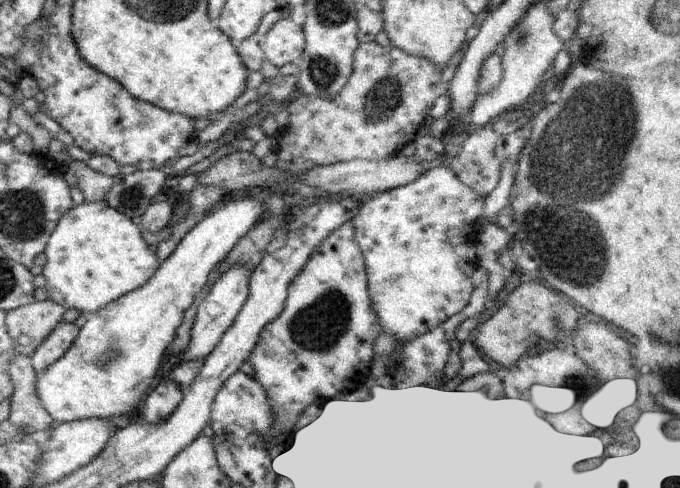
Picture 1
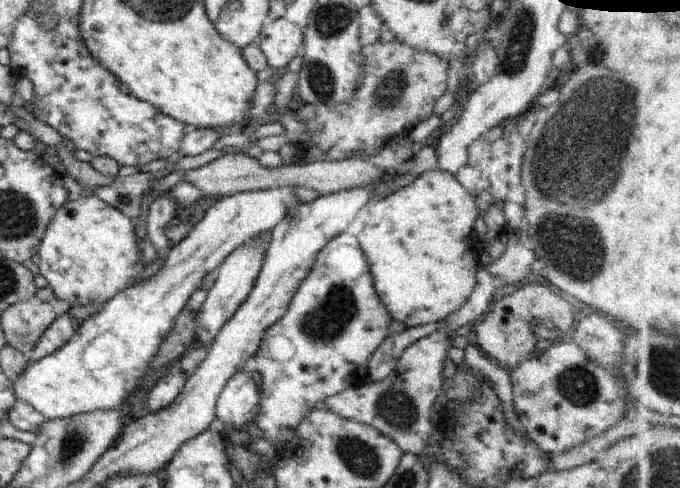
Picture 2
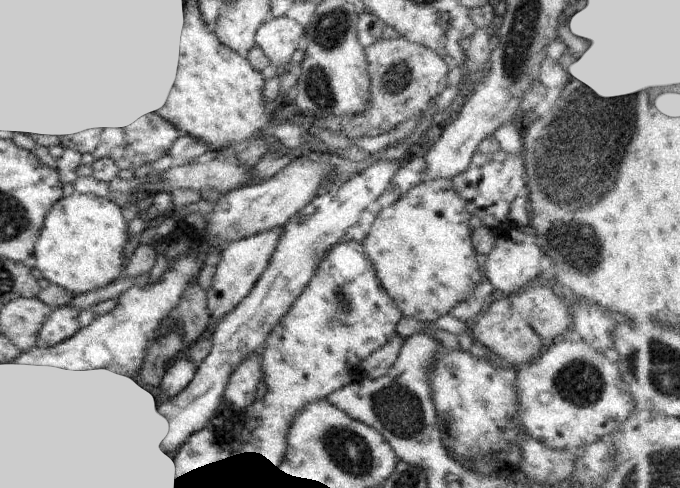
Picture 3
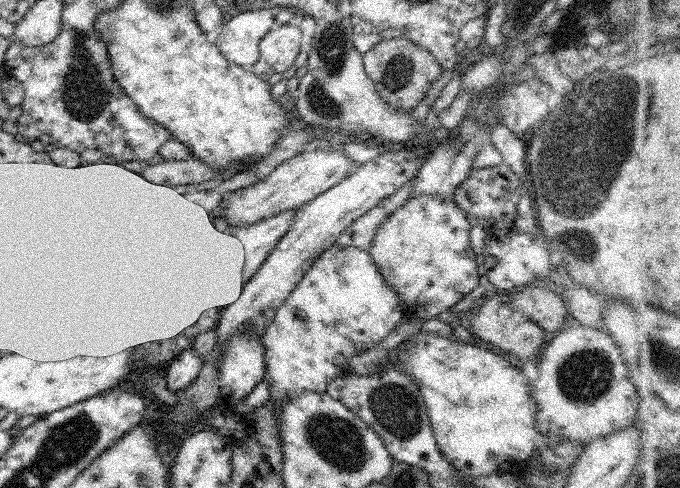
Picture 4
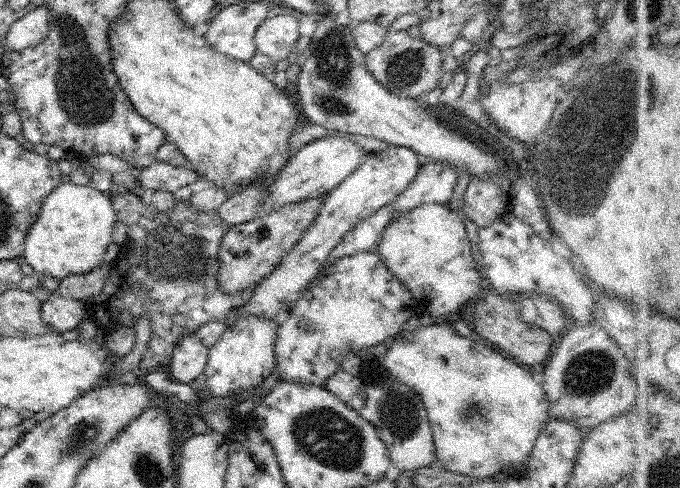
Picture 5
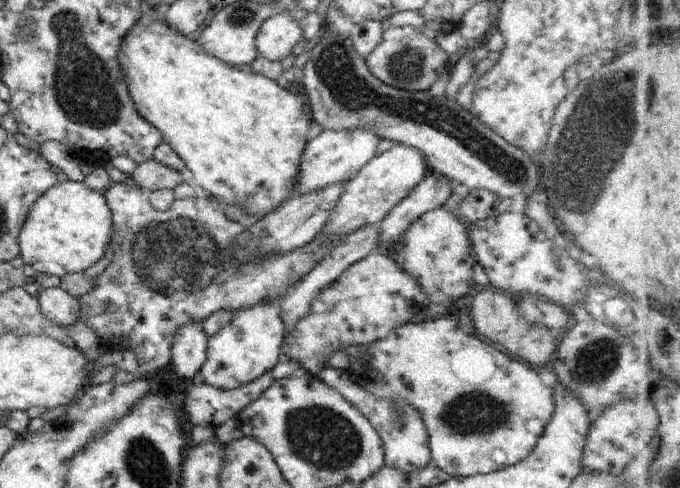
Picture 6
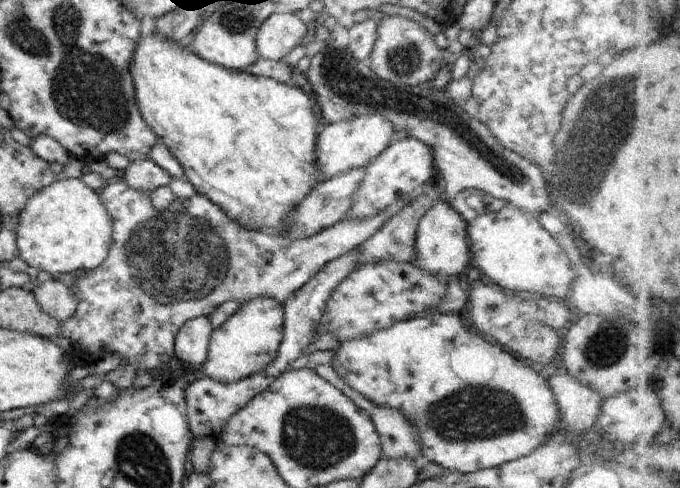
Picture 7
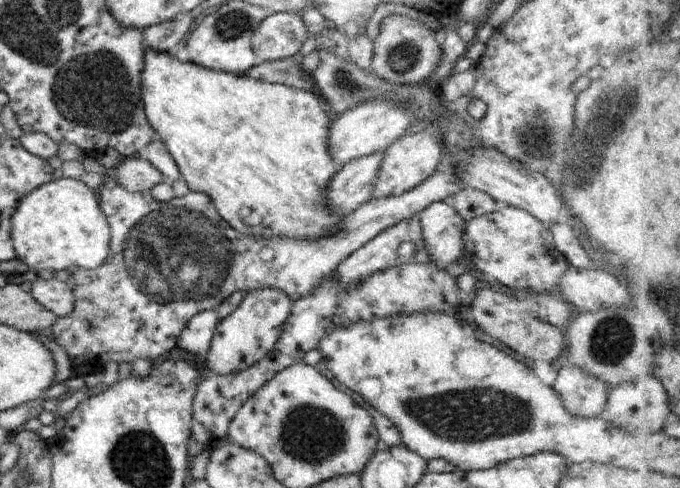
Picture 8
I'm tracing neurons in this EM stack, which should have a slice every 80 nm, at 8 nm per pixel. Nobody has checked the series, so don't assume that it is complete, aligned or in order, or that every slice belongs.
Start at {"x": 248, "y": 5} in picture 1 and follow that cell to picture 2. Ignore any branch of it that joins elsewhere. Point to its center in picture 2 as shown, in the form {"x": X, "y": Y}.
{"x": 241, "y": 22}

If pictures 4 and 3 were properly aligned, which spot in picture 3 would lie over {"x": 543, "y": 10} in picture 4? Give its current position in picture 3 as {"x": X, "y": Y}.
{"x": 545, "y": 10}

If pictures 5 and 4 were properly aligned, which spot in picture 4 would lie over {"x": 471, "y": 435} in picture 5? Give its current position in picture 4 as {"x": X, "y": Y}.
{"x": 470, "y": 434}

